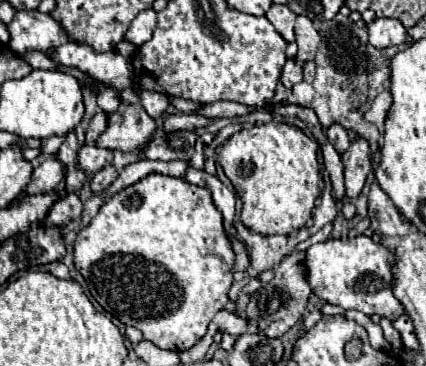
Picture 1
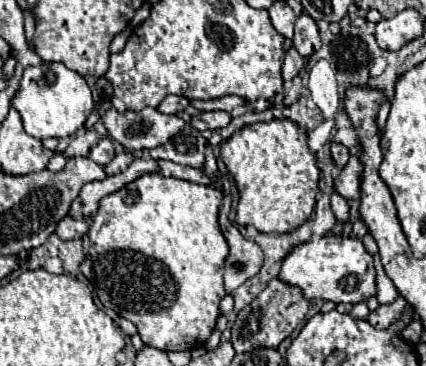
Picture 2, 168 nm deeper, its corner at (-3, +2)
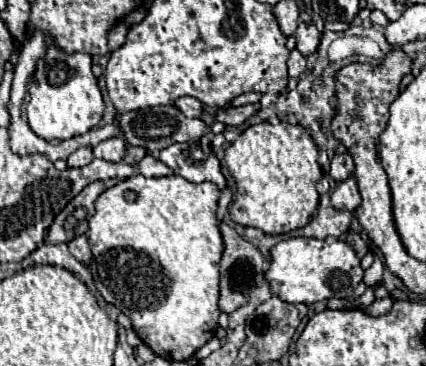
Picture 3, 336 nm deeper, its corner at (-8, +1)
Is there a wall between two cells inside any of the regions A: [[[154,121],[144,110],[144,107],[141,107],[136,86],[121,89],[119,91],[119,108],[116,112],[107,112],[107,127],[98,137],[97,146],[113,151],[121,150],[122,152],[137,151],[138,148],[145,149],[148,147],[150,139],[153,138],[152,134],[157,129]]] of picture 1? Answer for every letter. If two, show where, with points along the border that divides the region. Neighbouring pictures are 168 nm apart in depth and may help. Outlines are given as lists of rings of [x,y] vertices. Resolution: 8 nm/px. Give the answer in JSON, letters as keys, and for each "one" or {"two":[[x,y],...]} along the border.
{"A":"one"}

